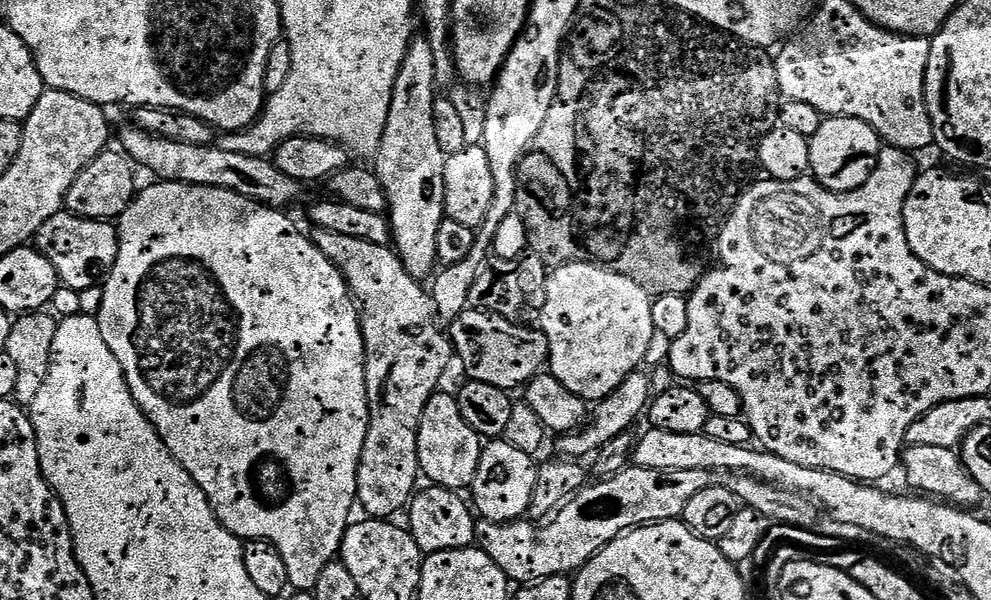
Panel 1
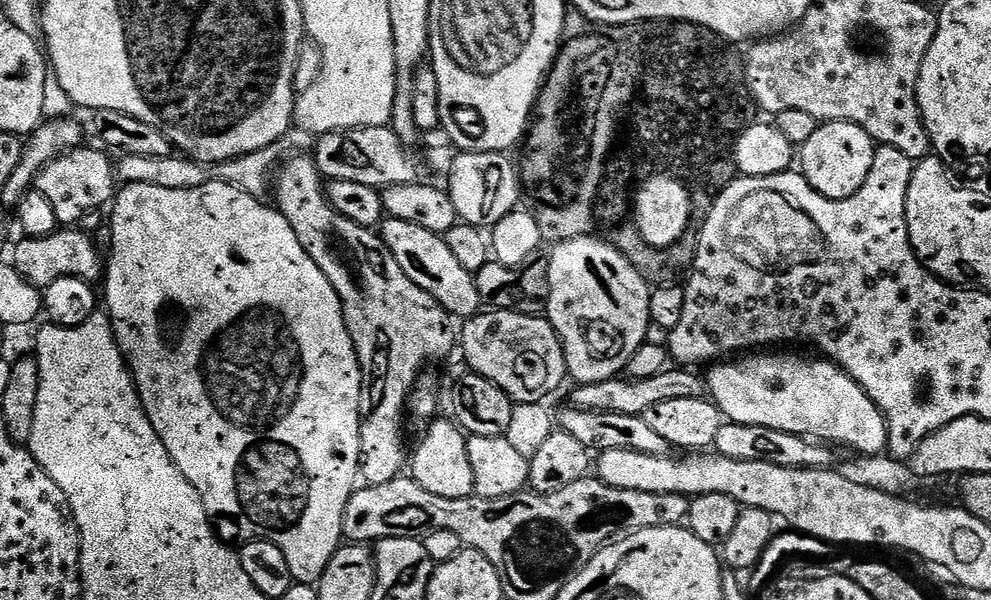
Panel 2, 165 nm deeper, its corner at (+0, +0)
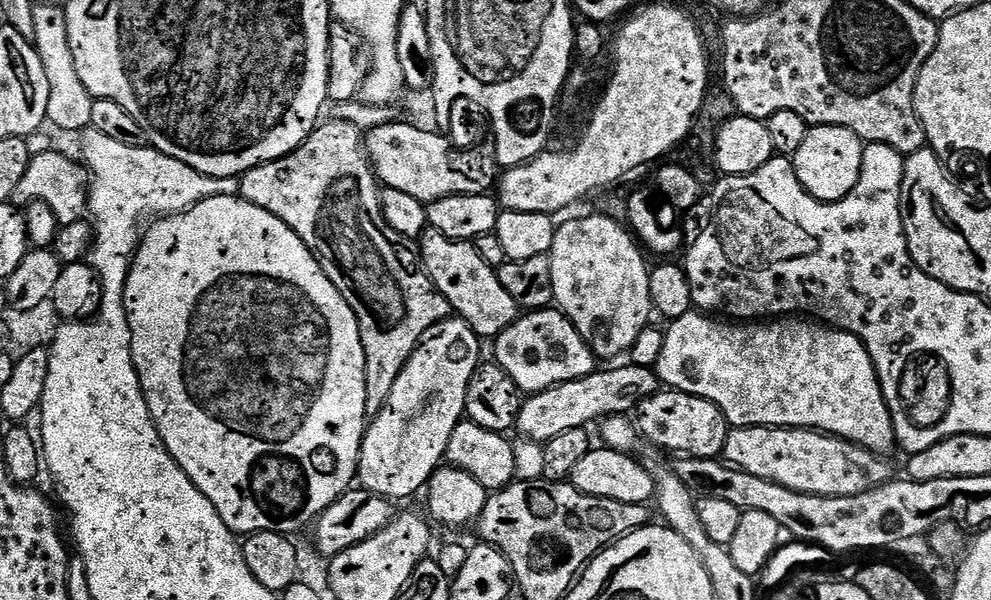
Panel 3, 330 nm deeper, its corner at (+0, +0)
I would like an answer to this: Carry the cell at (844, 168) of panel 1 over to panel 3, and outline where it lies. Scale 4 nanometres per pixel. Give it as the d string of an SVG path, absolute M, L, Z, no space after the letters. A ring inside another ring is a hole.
M825 124L809 127L802 147L791 157L798 174L798 182L802 182L804 189L816 200L831 202L846 198L846 194L854 190L860 177L865 147L865 141L858 134L854 134L854 130Z

